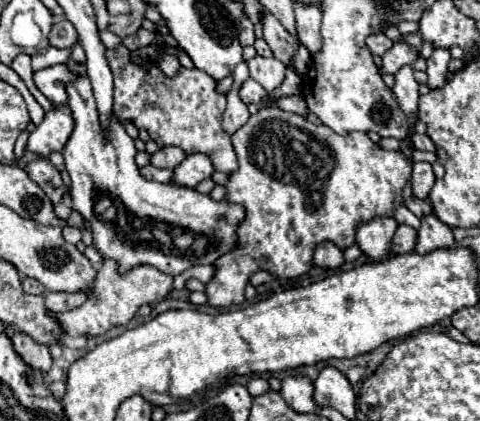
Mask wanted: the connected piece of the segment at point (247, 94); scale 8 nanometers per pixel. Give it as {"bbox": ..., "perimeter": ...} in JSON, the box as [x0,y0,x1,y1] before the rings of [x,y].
{"bbox":[239,78,265,104],"perimeter":[[[249,78],[249,80],[241,86],[241,90],[239,90],[239,98],[241,98],[245,104],[249,104],[249,102],[259,104],[263,96],[265,96],[263,86],[261,86],[261,84],[257,84],[253,78]]]}

